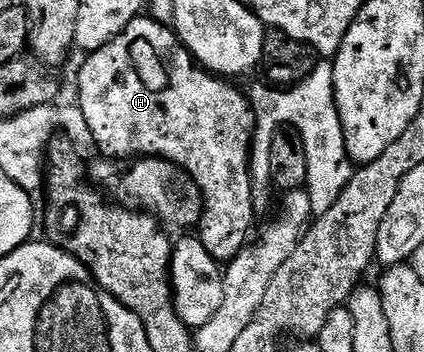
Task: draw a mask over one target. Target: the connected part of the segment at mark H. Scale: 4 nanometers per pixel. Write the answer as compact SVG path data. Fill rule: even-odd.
M151 16L136 18L117 38L110 40L110 44L106 44L100 50L91 51L85 58L88 59L85 60L84 67L80 70L80 102L78 102L78 108L90 128L95 149L100 149L104 153L101 155L108 160L121 160L120 158L136 160L141 156L151 156L154 158L164 158L181 171L184 169L193 178L191 181L194 183L195 189L199 193L200 190L204 193L204 211L200 214L200 231L198 231L200 243L204 245L206 252L210 252L210 256L215 262L227 264L234 256L238 256L238 252L249 241L250 235L248 235L248 229L251 228L252 220L254 220L249 161L256 120L252 115L252 109L249 106L249 99L246 97L245 91L235 90L231 86L233 84L231 81L225 80L223 77L217 76L214 73L209 73L208 70L197 64L191 52L183 45L173 27L158 22Z

